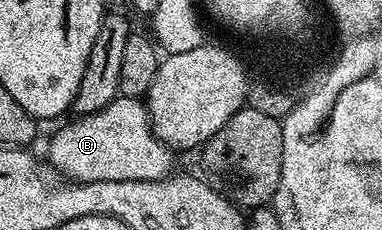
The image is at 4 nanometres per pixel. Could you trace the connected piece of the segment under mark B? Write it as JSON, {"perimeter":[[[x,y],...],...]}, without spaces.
{"perimeter":[[[117,96],[108,107],[79,116],[50,141],[48,160],[63,178],[79,181],[159,181],[175,172],[175,154],[155,135],[150,114],[136,97]]]}

